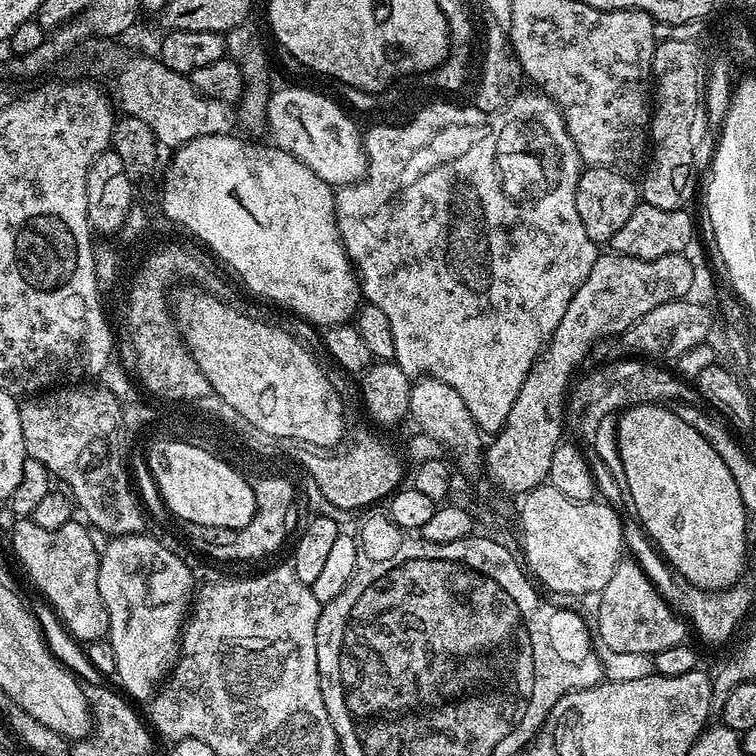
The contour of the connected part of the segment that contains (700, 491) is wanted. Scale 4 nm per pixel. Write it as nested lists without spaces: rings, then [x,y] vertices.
[[[633,404],[631,408],[623,409],[619,413],[616,433],[618,434],[618,446],[620,447],[620,470],[623,483],[626,485],[627,495],[630,497],[630,504],[636,507],[635,519],[641,528],[648,533],[654,541],[655,547],[661,556],[668,561],[674,569],[677,577],[683,578],[689,585],[703,589],[723,589],[735,583],[746,565],[744,559],[744,535],[748,532],[749,513],[745,509],[742,497],[738,492],[738,485],[734,482],[733,475],[727,470],[726,464],[722,462],[713,446],[702,438],[698,431],[689,423],[684,422],[676,410],[659,404]]]

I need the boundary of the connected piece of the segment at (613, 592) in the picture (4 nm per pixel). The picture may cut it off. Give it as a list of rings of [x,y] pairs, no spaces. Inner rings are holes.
[[[631,558],[620,559],[618,566],[614,566],[614,574],[611,576],[610,582],[606,582],[606,586],[600,591],[600,594],[601,608],[598,610],[597,618],[594,621],[594,628],[597,628],[595,631],[598,633],[598,640],[601,645],[614,651],[655,654],[668,649],[669,646],[685,643],[685,621],[673,611],[668,601],[658,594],[658,590],[650,582],[650,578],[646,578],[646,574],[636,565],[635,560]]]

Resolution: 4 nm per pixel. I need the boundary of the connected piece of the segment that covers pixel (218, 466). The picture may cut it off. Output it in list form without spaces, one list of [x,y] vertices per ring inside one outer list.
[[[165,439],[158,441],[152,449],[147,449],[146,457],[167,511],[172,516],[176,515],[180,522],[201,523],[202,526],[226,526],[237,530],[244,528],[246,522],[254,518],[254,490],[251,483],[247,479],[243,480],[231,468],[233,465],[227,459],[208,453],[198,445],[188,445],[186,441]]]

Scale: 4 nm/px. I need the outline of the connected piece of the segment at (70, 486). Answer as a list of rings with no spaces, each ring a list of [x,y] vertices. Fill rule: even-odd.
[[[60,386],[19,401],[27,459],[42,462],[65,484],[75,507],[84,511],[83,519],[97,533],[105,532],[108,538],[143,533],[146,512],[130,483],[125,457],[120,457],[121,401],[106,388],[88,387]]]

